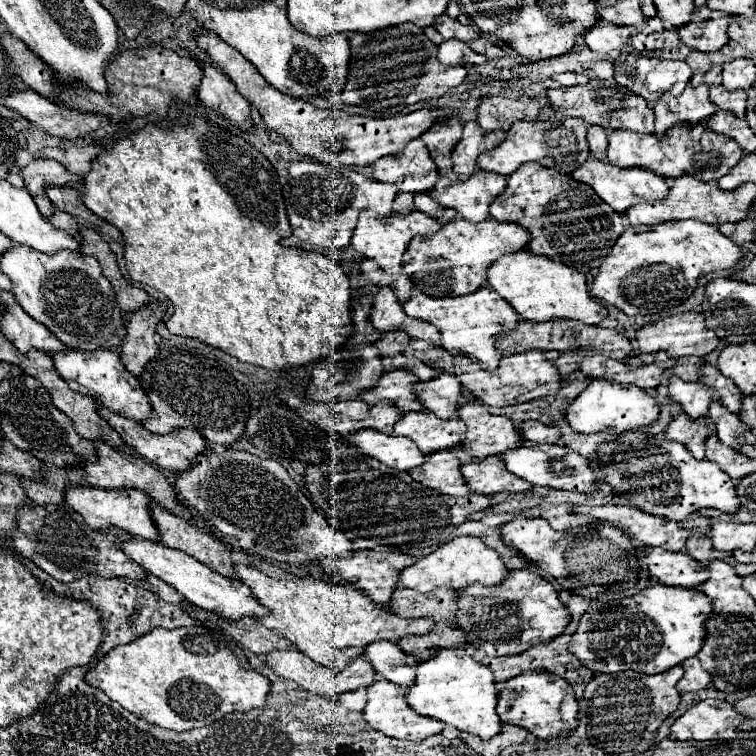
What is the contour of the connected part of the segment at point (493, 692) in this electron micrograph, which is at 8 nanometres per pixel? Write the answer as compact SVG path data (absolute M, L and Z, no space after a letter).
M465 648L437 650L433 658L417 666L417 682L409 688L407 702L421 714L441 720L459 730L471 732L481 740L491 740L501 732L501 720L497 716L497 682L489 668L475 662Z

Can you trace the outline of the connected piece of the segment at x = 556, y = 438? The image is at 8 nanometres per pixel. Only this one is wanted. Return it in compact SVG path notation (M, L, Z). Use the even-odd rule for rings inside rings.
M537 420L523 422L521 436L529 444L541 444L541 442L547 442L547 444L563 444L563 440L561 440L563 434L561 434L559 428L547 426L547 424L537 422Z

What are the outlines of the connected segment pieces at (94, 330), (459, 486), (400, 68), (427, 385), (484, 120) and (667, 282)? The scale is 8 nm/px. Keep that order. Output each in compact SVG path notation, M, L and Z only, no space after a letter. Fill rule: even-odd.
M13 246L1 256L1 270L13 280L13 294L21 308L49 328L53 336L57 336L67 348L71 350L97 350L97 348L119 348L127 328L125 328L125 316L117 304L113 286L107 278L101 274L101 266L95 258L85 256L81 252L57 252L55 256L47 256L41 252L35 252L29 246Z
M441 450L425 458L427 462L423 466L411 470L413 480L449 496L469 496L473 492L465 484L461 476L461 462L453 452Z
M401 24L391 26L381 32L371 34L357 34L351 32L351 66L349 66L349 80L345 90L341 92L341 100L345 104L355 106L367 106L369 102L393 98L393 96L407 96L411 94L421 82L421 78L435 80L435 88L427 90L425 98L439 98L449 88L459 86L467 70L463 66L455 68L441 68L437 60L437 46L423 34L423 28L417 28L415 24Z
M441 372L439 378L429 382L419 382L415 388L417 388L417 396L421 398L423 406L429 412L441 416L443 420L457 416L455 412L463 402L463 386L457 380L457 376Z
M491 96L491 98L481 98L479 104L479 126L485 132L493 130L505 130L509 124L517 120L527 120L535 122L539 118L539 110L549 106L549 100L545 96L539 96L535 100L507 100L501 96Z
M679 220L679 222L663 222L659 226L633 226L621 234L611 254L603 260L595 282L591 284L591 296L617 306L627 316L635 314L661 314L683 304L697 288L699 278L707 272L733 268L743 258L741 248L727 236L719 232L717 226L709 226L697 220Z

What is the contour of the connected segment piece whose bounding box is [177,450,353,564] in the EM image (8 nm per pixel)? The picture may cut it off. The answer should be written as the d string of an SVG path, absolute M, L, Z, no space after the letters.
M209 450L197 456L189 472L177 474L177 490L183 504L213 524L221 540L235 550L285 564L353 556L351 540L333 530L327 520L313 510L307 496L277 460L261 460L237 450Z

